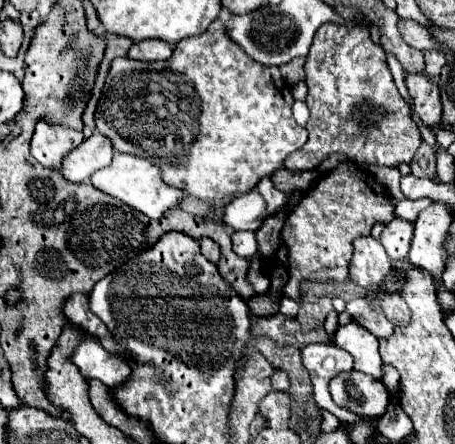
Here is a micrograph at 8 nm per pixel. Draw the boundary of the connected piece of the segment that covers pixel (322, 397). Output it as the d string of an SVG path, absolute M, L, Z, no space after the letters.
M315 343L315 345L307 345L301 349L301 359L303 359L305 369L311 375L311 383L315 389L317 403L325 411L331 411L335 417L339 417L343 421L361 423L359 417L353 417L351 413L337 407L331 399L331 393L329 393L329 381L335 375L339 375L341 371L351 371L353 369L353 357L347 351L333 347L329 343Z

